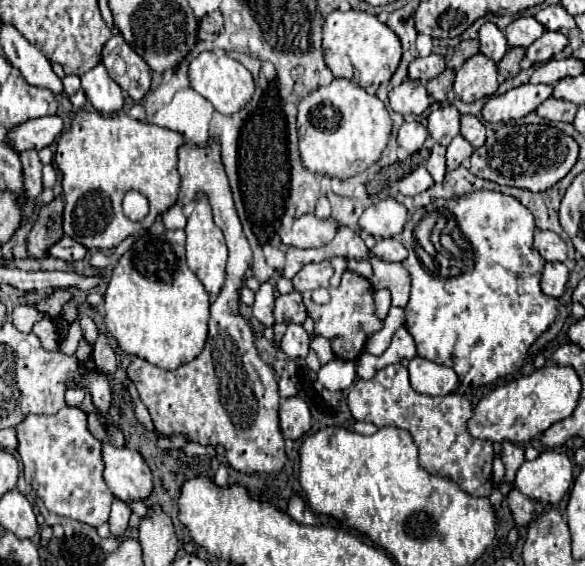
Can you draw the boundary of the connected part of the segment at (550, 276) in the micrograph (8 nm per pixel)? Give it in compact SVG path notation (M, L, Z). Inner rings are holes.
M547 263L541 277L541 291L553 299L559 299L565 293L569 271L563 263Z

